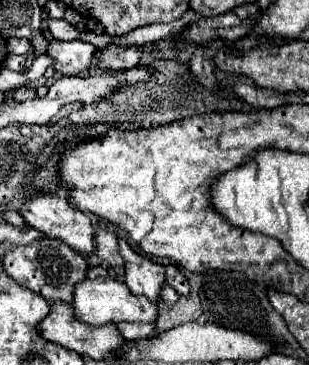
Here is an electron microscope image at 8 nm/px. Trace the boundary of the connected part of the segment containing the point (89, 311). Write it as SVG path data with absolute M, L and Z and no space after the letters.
M98 277L94 281L84 279L74 289L74 313L84 321L92 325L108 325L108 323L154 323L158 319L158 307L156 303L148 303L148 299L140 295L132 295L126 287L126 283L110 277Z

